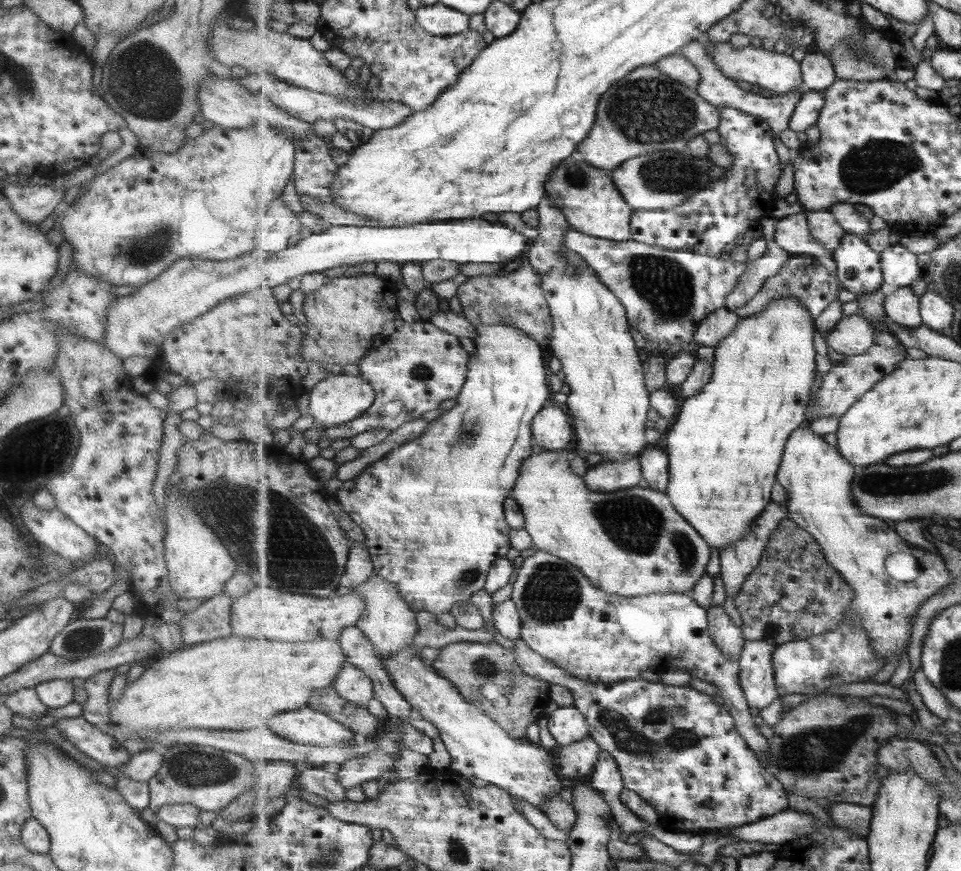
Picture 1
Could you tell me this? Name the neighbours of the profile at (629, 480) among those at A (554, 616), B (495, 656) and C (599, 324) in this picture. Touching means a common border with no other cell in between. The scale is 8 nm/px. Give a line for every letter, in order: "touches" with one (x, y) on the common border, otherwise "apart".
A: apart
B: apart
C: touches (617, 461)

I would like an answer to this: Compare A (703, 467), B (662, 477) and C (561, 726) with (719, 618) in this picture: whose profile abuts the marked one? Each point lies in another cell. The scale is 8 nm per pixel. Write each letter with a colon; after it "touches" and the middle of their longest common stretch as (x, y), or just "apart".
A: apart
B: apart
C: apart

